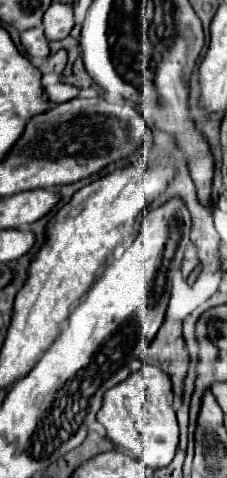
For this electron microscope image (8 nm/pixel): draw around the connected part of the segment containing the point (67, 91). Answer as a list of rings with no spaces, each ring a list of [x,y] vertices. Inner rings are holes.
[[[51,83],[51,85],[45,85],[45,99],[47,99],[51,105],[69,101],[69,99],[73,99],[77,93],[79,93],[79,89],[71,87],[71,85],[65,85],[65,83]]]

